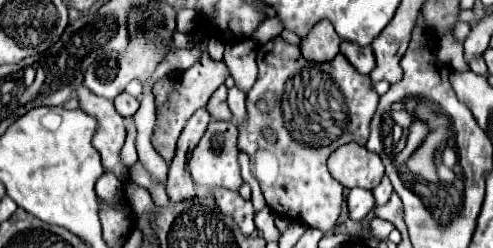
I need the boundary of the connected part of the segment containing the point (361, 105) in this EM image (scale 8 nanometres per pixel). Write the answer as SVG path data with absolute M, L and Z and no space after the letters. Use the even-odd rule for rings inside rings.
M274 38L268 44L262 44L256 50L256 62L258 62L258 80L248 92L246 98L246 122L238 128L238 150L246 152L250 156L250 170L254 178L258 180L262 194L266 198L266 204L272 208L274 214L280 214L284 218L304 222L310 228L318 228L322 232L328 232L334 228L342 202L344 202L344 188L340 182L336 182L328 168L326 160L328 156L350 142L358 142L360 146L368 140L368 128L370 120L376 112L380 96L372 88L370 76L364 76L352 68L352 64L344 56L336 56L332 62L322 64L310 64L300 54L298 46L292 46L284 42L282 38ZM270 126L278 134L278 142L270 144L262 136L262 128Z

